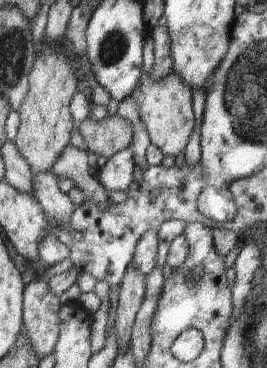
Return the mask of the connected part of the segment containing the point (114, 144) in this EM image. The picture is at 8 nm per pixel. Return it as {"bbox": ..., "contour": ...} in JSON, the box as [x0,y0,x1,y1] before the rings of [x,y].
{"bbox":[77,114,133,159],"contour":[[[115,114],[107,115],[103,120],[96,122],[88,117],[77,127],[83,136],[87,150],[107,159],[117,152],[131,148],[133,128],[131,122]]]}

